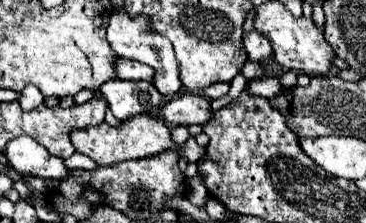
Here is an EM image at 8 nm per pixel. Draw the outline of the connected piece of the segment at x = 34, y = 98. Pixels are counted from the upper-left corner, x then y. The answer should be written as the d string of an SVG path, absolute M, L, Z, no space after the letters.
M26 85L22 89L22 95L20 95L18 101L20 101L20 105L24 109L34 109L34 107L38 107L38 105L44 103L44 95L40 93L40 89L36 85Z

